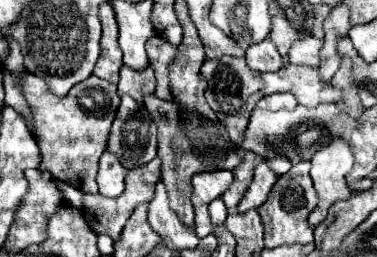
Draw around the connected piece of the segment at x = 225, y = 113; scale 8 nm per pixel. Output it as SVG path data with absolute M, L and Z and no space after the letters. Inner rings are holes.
M220 57L220 59L204 61L200 73L208 81L206 101L212 107L212 111L218 115L218 121L226 127L234 149L240 149L240 143L244 139L244 131L248 127L248 119L252 115L254 105L266 95L288 91L304 107L316 107L320 103L336 103L342 99L342 93L338 89L334 89L330 83L322 83L318 77L318 71L312 67L286 65L284 69L280 69L276 73L256 73L256 71L248 69L244 59Z

